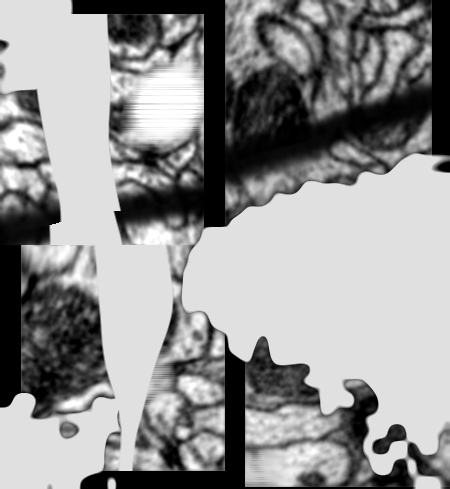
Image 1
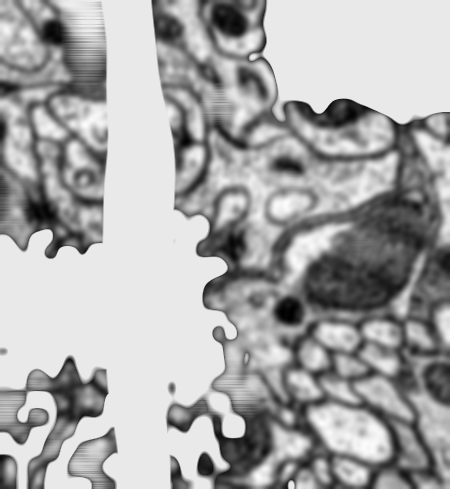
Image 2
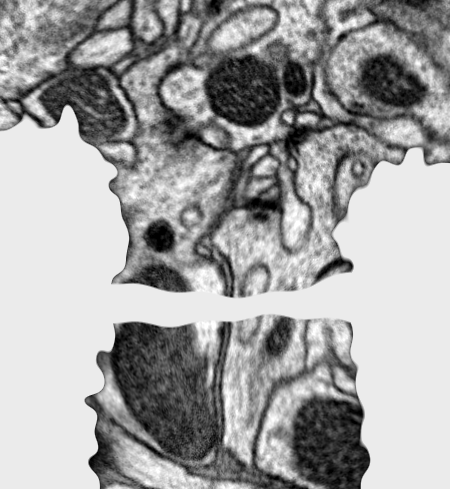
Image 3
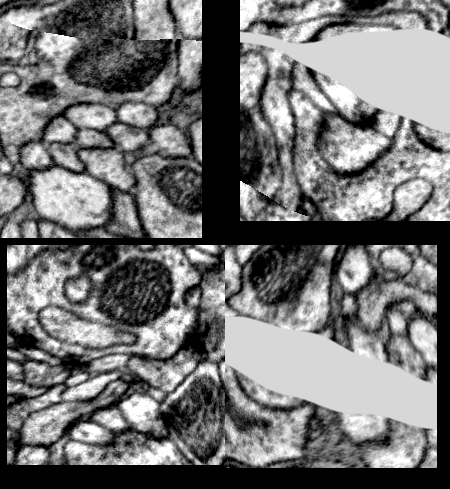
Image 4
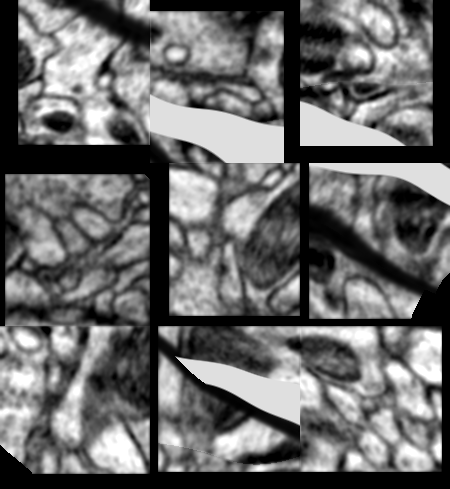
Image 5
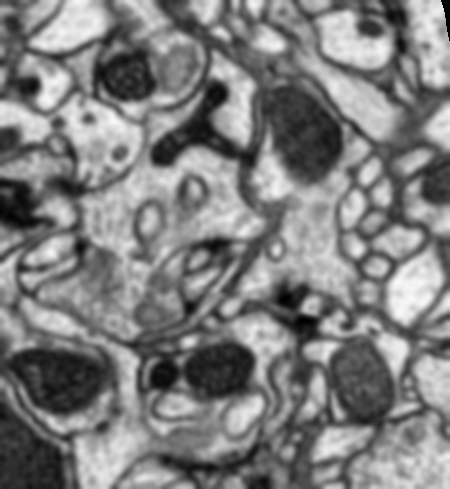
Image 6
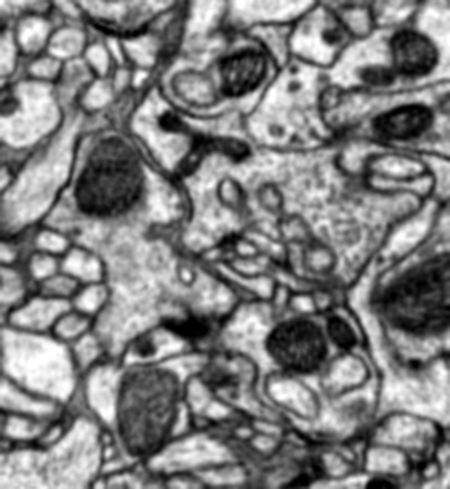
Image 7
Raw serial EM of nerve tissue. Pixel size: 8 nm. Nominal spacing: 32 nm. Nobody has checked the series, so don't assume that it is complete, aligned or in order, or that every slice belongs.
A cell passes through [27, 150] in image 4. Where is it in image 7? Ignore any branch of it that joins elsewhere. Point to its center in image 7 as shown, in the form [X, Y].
[85, 351]

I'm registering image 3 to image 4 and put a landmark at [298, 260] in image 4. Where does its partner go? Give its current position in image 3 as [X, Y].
[334, 457]

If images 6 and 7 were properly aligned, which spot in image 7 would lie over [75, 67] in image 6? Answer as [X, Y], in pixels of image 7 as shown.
[285, 36]

